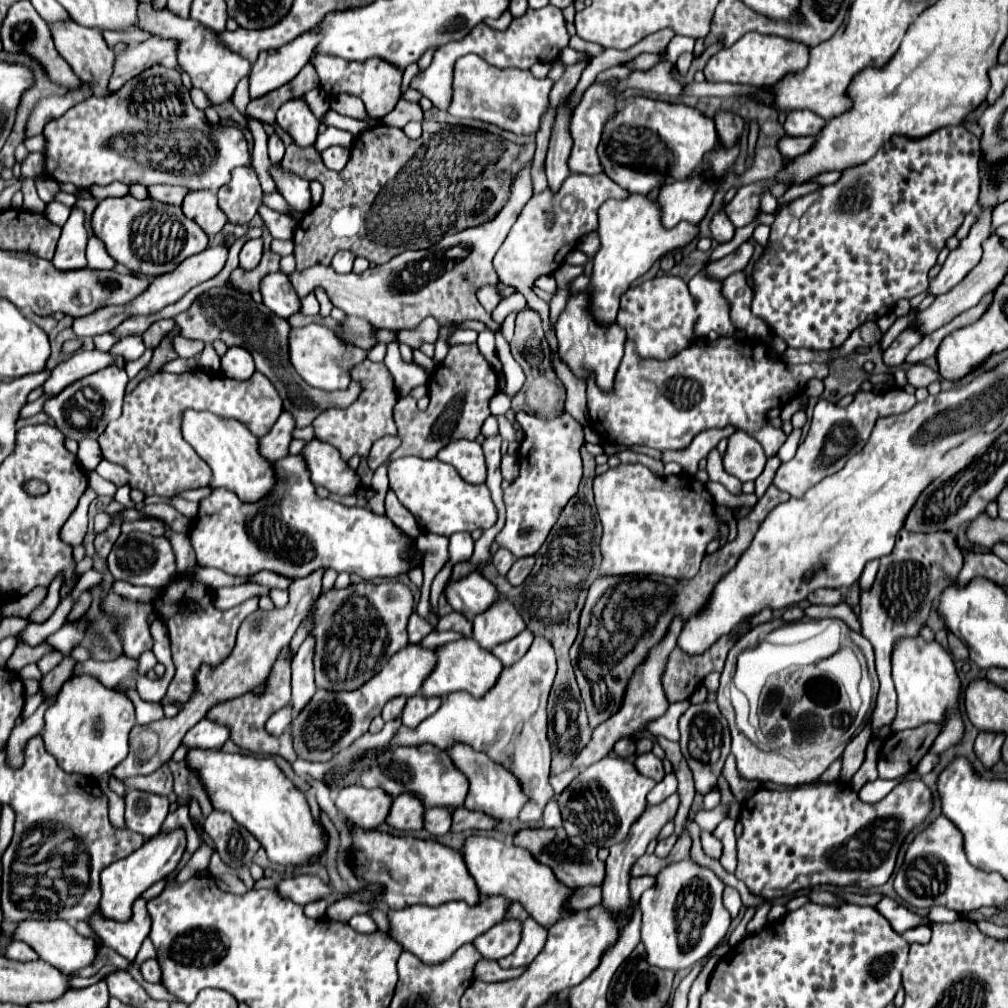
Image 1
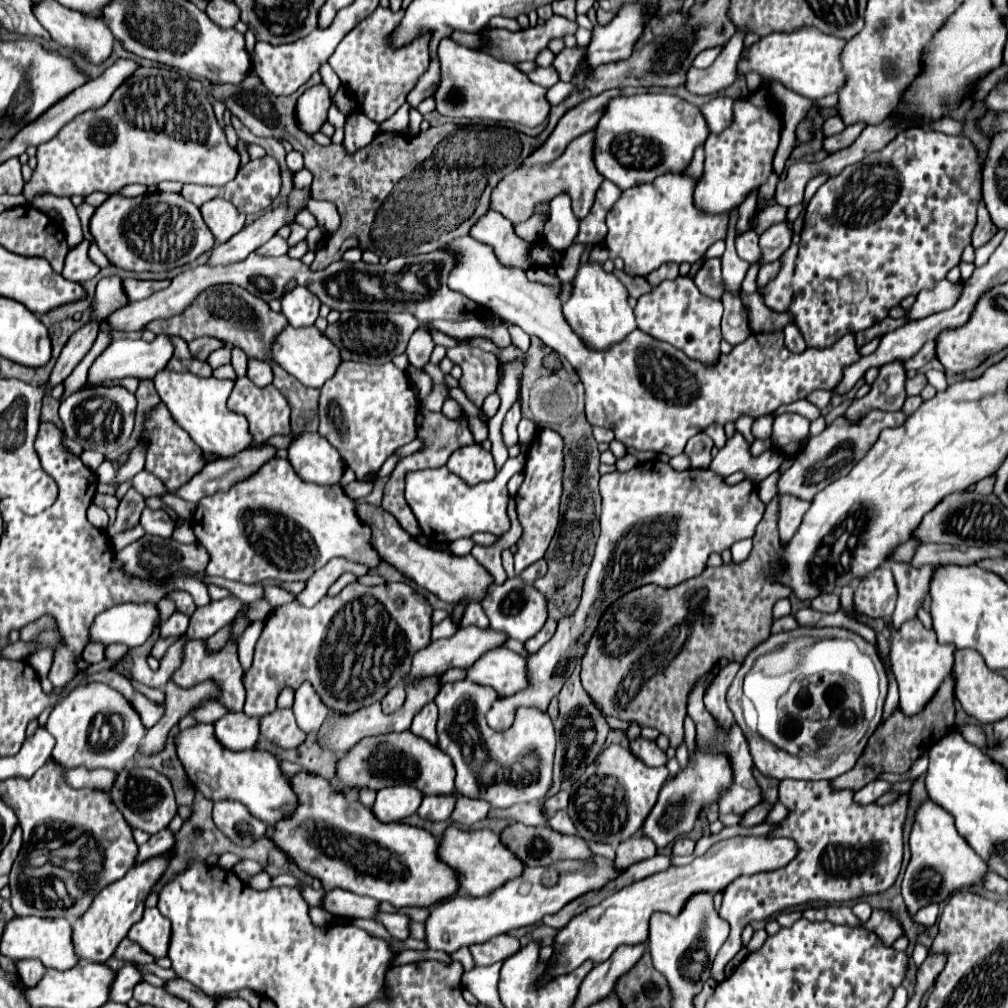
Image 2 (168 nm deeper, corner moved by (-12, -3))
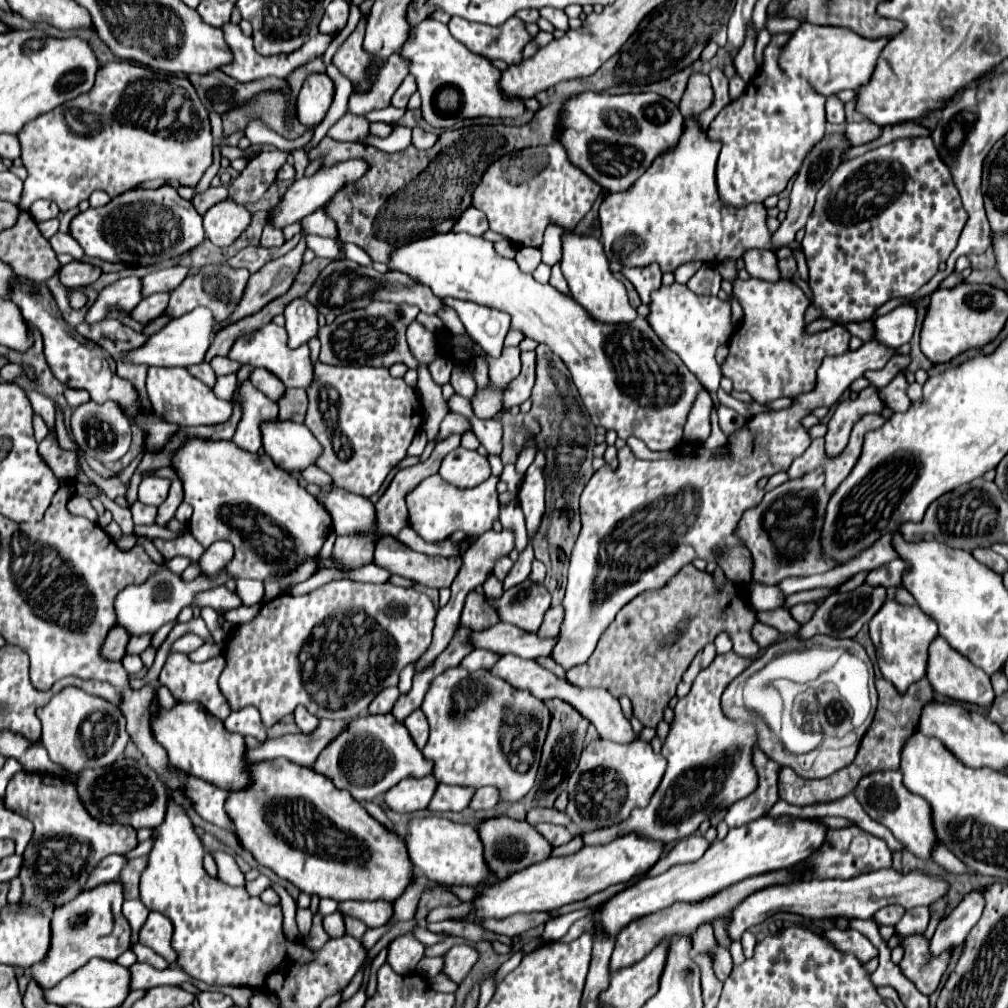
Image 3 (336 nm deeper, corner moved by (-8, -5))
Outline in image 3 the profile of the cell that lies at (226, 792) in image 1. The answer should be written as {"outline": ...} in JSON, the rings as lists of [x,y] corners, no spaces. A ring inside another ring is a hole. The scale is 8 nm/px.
{"outline":[[[176,702],[170,710],[158,704],[150,720],[150,730],[154,738],[164,746],[170,762],[176,768],[212,782],[222,790],[240,790],[248,786],[248,764],[242,758],[244,738],[240,734],[224,730],[224,724],[208,714],[208,710],[204,710],[204,706],[200,706],[198,702]]]}

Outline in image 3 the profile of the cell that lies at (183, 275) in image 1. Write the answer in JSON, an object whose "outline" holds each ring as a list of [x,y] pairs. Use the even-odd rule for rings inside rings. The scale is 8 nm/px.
{"outline":[[[354,158],[354,160],[346,160],[346,162],[336,162],[336,164],[332,164],[332,166],[324,166],[324,168],[320,168],[320,170],[318,170],[316,174],[312,174],[312,176],[304,176],[304,178],[300,178],[300,180],[294,180],[294,182],[288,186],[288,190],[284,192],[284,198],[282,198],[282,202],[280,202],[278,210],[276,210],[276,216],[274,216],[274,220],[272,220],[274,226],[276,226],[276,228],[284,228],[284,226],[288,226],[288,224],[292,224],[292,222],[296,222],[296,220],[302,220],[304,216],[316,212],[318,208],[322,208],[324,204],[328,204],[330,198],[332,198],[340,188],[344,188],[344,186],[348,186],[348,184],[360,180],[366,172],[368,172],[368,164],[364,164],[362,158]]]}

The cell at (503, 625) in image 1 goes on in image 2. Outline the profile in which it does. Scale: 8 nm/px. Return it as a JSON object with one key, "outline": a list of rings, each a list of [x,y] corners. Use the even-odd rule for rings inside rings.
{"outline":[[[510,578],[504,584],[492,584],[492,588],[488,590],[488,596],[482,602],[482,608],[490,620],[490,628],[496,632],[504,632],[508,638],[526,642],[528,638],[532,638],[546,622],[546,600],[544,596],[532,586],[526,584],[524,580]]]}

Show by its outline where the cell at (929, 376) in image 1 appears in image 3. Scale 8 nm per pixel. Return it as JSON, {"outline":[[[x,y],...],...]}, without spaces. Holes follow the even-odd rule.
{"outline":[[[898,374],[888,386],[878,388],[878,396],[880,400],[884,400],[884,406],[894,410],[894,412],[906,412],[910,408],[910,398],[906,396],[906,376]]]}

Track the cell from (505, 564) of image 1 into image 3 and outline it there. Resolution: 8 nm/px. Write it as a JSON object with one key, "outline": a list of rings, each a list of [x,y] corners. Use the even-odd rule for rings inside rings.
{"outline":[[[504,556],[504,558],[500,558],[500,560],[496,562],[496,566],[494,566],[494,576],[496,576],[496,578],[498,578],[500,582],[502,582],[502,580],[506,578],[506,574],[508,574],[508,570],[512,568],[512,564],[514,564],[514,562],[512,562],[512,560],[508,558],[508,556]]]}

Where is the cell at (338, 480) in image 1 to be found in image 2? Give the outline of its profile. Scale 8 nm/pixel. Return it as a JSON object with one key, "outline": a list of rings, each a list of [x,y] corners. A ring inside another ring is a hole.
{"outline":[[[320,434],[296,436],[288,450],[288,460],[296,474],[312,484],[340,484],[344,476],[344,460]]]}

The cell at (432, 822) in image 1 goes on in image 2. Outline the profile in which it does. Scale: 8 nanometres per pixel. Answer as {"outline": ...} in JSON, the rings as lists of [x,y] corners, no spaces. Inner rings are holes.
{"outline":[[[458,796],[456,798],[456,808],[452,812],[452,820],[460,822],[460,824],[474,824],[478,820],[484,820],[486,814],[490,810],[490,804],[484,800],[474,800],[474,798],[466,798],[466,796]]]}

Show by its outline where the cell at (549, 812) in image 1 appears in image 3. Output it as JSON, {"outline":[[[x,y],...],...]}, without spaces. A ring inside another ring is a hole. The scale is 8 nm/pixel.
{"outline":[[[540,824],[540,826],[534,826],[544,838],[548,838],[548,842],[552,842],[552,848],[554,846],[560,846],[560,844],[566,844],[572,840],[572,834],[568,828],[564,826],[554,826],[554,824]]]}

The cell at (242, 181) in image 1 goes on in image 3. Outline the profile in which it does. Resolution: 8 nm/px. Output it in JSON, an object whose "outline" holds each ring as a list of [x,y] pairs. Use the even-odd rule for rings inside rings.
{"outline":[[[264,150],[254,158],[230,186],[230,200],[238,204],[256,202],[276,180],[276,172],[288,160],[288,150]]]}

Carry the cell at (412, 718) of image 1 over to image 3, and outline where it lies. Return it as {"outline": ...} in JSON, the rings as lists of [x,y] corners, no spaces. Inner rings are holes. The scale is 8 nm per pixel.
{"outline":[[[414,710],[406,720],[404,720],[404,726],[408,728],[410,736],[414,738],[414,744],[422,750],[422,746],[426,744],[428,740],[428,722],[426,722],[426,716],[422,710]]]}

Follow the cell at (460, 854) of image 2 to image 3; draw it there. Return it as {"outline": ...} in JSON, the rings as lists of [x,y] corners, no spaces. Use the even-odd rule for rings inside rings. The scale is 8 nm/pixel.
{"outline":[[[440,816],[412,818],[406,832],[406,848],[414,870],[440,884],[458,886],[478,886],[482,880],[492,876],[482,856],[482,842],[476,830],[468,824],[456,824]]]}

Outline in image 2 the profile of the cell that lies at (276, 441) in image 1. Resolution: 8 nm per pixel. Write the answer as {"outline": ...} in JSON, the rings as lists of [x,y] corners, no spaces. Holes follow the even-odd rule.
{"outline":[[[256,444],[254,448],[248,448],[234,458],[224,460],[212,460],[204,466],[202,472],[198,472],[188,484],[184,484],[176,496],[198,502],[204,496],[216,494],[220,490],[232,488],[232,484],[238,484],[252,476],[256,470],[264,466],[264,462],[272,460],[276,456],[276,448],[272,444]]]}

